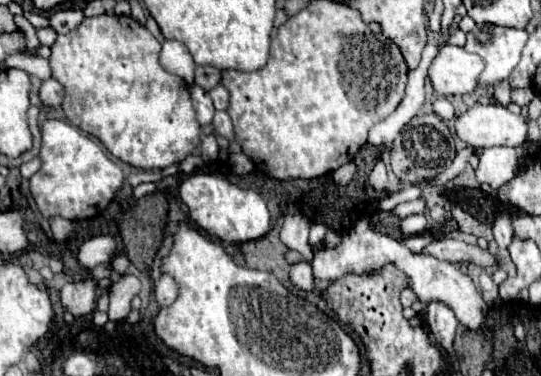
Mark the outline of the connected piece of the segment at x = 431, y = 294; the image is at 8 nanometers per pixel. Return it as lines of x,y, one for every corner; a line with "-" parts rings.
361,219
347,235
345,239
335,245
335,247
327,247
325,243
317,243
311,247
313,249
313,275
315,279
321,281
335,281
343,275
349,273
375,273
377,269
383,269
385,265
393,263
397,265
397,269
401,269
409,281
409,289
419,297
421,303
429,303
429,301
441,301
445,305
449,305
449,309
453,309
455,317
459,319
459,323
463,327
467,327
469,331
477,331
483,333
485,331
485,315
487,315
487,303
483,301
481,293
475,289
471,277
463,275
453,263
449,261
441,261
437,257
429,257
423,253
413,253
411,249
405,247
405,243
401,239
377,233
369,227
367,219

